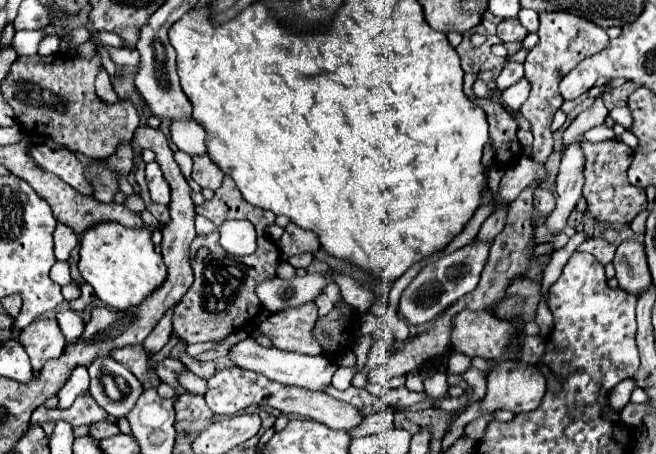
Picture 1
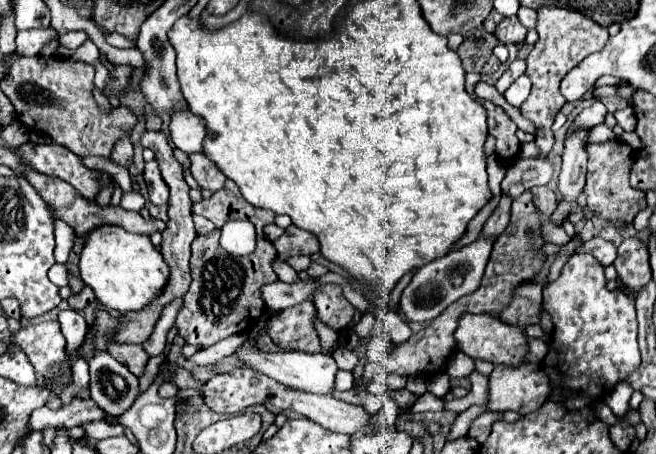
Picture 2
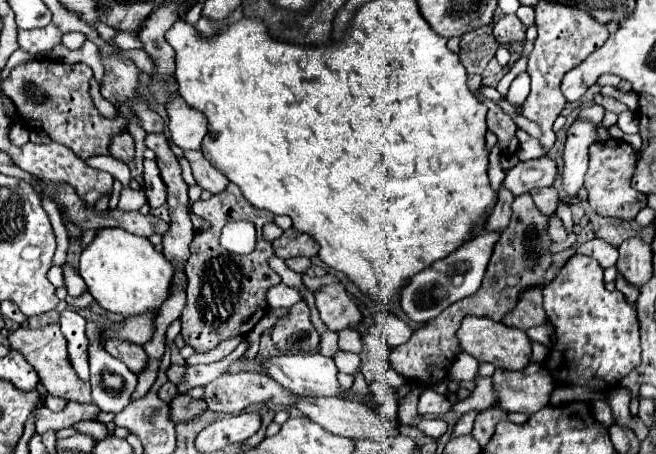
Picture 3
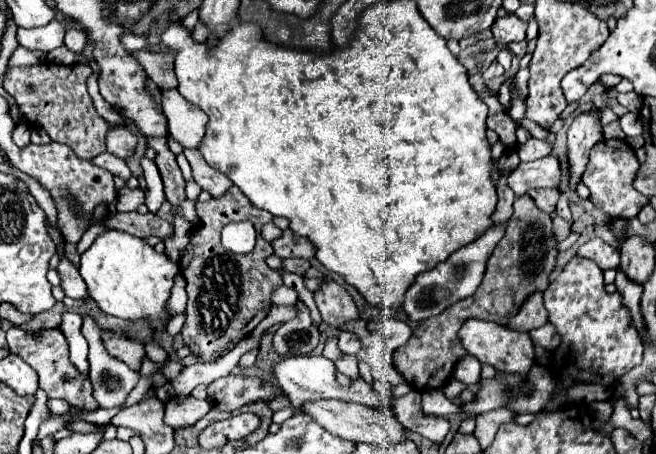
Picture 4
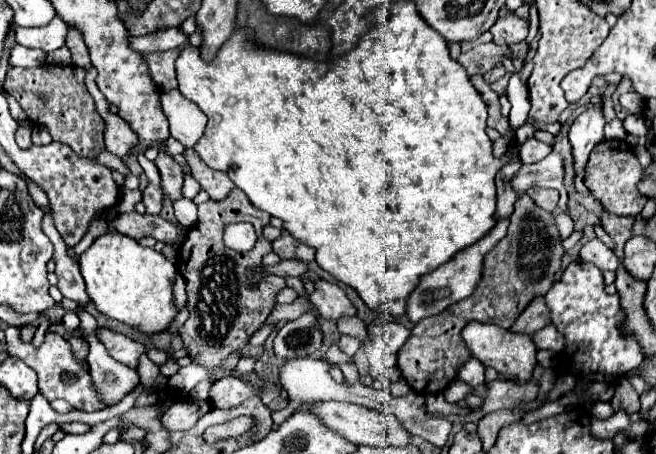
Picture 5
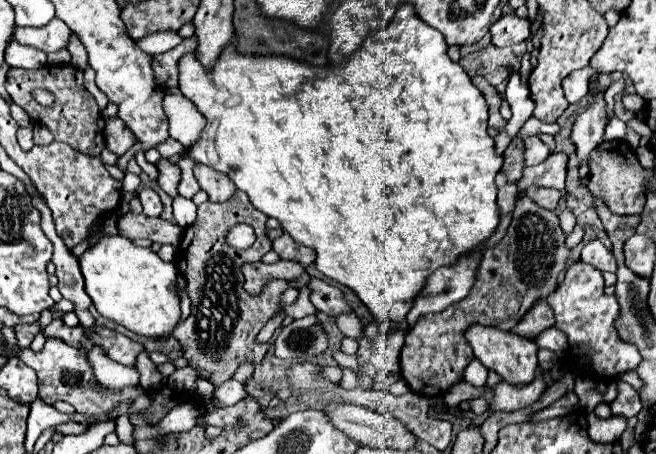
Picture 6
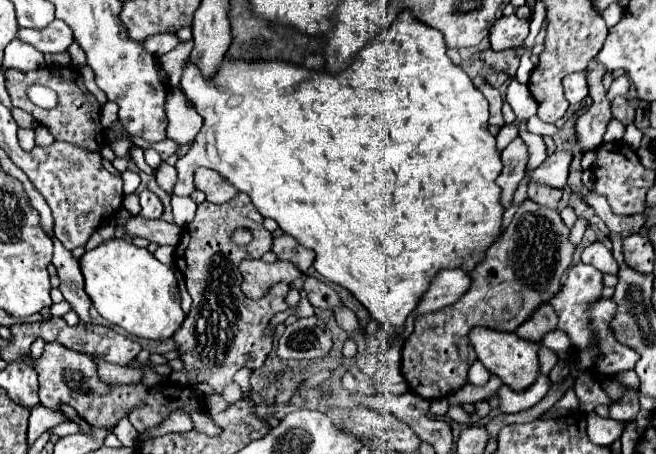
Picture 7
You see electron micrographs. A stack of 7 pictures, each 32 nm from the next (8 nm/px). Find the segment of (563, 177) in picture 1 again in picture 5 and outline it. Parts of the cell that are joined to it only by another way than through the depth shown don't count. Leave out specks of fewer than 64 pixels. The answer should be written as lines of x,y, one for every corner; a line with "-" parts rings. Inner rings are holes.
592,104
588,110
576,116
568,136
574,150
578,174
584,170
592,148
604,140
604,126
606,126
606,120
602,114
602,104

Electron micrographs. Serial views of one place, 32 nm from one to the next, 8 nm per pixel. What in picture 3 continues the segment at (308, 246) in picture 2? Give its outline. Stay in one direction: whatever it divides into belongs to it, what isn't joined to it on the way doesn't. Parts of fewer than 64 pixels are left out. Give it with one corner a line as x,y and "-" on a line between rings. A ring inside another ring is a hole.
288,228
280,238
276,238
272,242
274,246
274,252
278,258
286,260
286,258
292,258
292,256
306,256
306,258
312,258
318,248
316,248
316,242
310,238
310,236
302,236
300,232
296,232
294,228

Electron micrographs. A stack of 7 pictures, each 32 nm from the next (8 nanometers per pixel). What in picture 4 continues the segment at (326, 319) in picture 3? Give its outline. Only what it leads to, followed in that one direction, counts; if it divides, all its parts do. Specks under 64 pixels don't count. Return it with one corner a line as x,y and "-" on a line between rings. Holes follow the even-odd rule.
322,282
314,292
314,302
322,314
322,320
338,328
348,320
358,318
358,308
348,296
348,292
336,282

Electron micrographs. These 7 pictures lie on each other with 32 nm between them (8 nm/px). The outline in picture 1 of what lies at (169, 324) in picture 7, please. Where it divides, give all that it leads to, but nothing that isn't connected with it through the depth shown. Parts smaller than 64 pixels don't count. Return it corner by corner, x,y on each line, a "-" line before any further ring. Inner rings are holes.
144,210
142,220
150,228
128,230
122,224
98,224
82,236
78,262
80,274
94,288
96,296
114,310
128,310
140,306
154,290
158,290
164,284
168,276
168,268
162,256
154,250
150,238
152,228
156,226
156,218
148,210

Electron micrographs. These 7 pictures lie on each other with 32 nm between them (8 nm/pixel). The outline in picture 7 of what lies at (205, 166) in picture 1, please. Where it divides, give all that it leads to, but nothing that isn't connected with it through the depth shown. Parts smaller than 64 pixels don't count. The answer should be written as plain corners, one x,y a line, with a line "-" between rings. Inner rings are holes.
208,168
196,170
194,184
198,190
202,190
206,194
206,200
212,204
224,204
226,200
230,200
238,194
238,190
232,184
228,184
226,180
222,180
222,176
216,176
216,172
212,172

